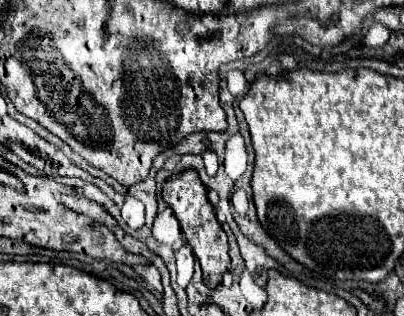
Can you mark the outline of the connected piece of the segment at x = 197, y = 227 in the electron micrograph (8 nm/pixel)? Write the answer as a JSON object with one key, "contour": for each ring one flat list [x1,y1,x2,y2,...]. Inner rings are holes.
{"contour":[[183,170,179,174,173,174,169,180,163,182,163,200,167,202,167,206,175,212,183,236,187,240,187,244,193,248,193,254,197,256,197,260,201,262,203,268,203,282,209,288,219,286,223,274,229,270,229,246,227,246,227,234,223,232,221,224,217,222,215,210,207,198,207,188,205,184,199,180,197,170]]}

